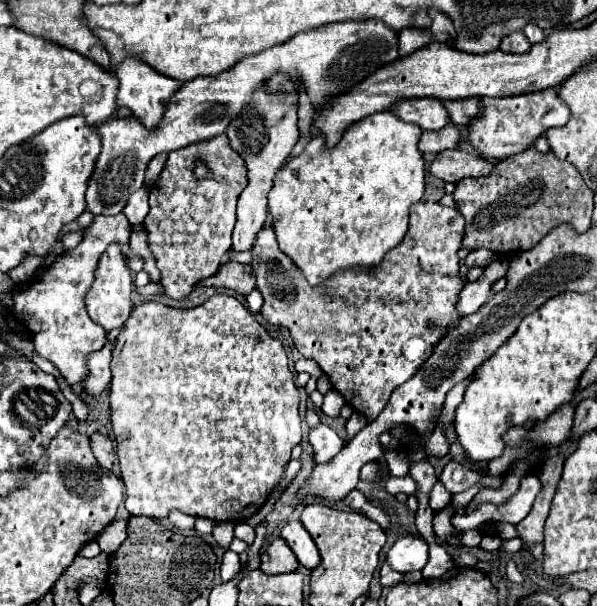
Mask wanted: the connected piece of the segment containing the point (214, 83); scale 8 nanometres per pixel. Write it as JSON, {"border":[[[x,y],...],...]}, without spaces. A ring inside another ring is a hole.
{"border":[[[335,22],[321,28],[295,34],[285,44],[267,48],[251,58],[243,58],[225,74],[201,76],[193,82],[185,82],[171,98],[161,126],[147,130],[141,122],[131,118],[111,118],[95,128],[101,138],[101,154],[97,156],[95,170],[87,184],[87,210],[91,214],[119,214],[129,196],[143,186],[143,174],[147,162],[161,154],[185,148],[199,140],[209,140],[223,134],[229,122],[241,114],[241,110],[253,98],[255,88],[263,88],[273,74],[285,74],[297,88],[305,86],[313,112],[321,112],[331,100],[343,96],[353,86],[371,76],[377,68],[397,60],[397,34],[383,22]],[[325,76],[325,80],[321,80]]]}

